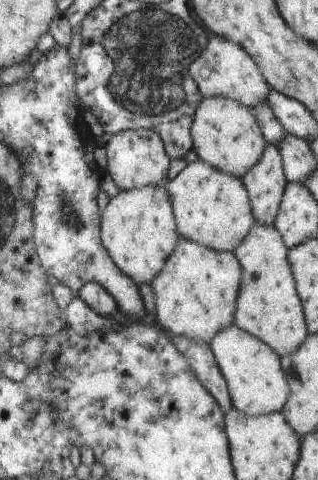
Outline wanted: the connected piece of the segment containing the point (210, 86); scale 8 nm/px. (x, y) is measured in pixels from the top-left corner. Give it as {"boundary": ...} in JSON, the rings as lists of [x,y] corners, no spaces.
{"boundary":[[[216,34],[208,39],[208,45],[201,50],[200,57],[189,62],[188,69],[204,99],[226,97],[226,99],[240,103],[242,107],[246,107],[252,112],[253,109],[256,109],[256,105],[267,103],[266,97],[270,95],[271,87],[266,83],[259,66],[252,57],[240,45]]]}

